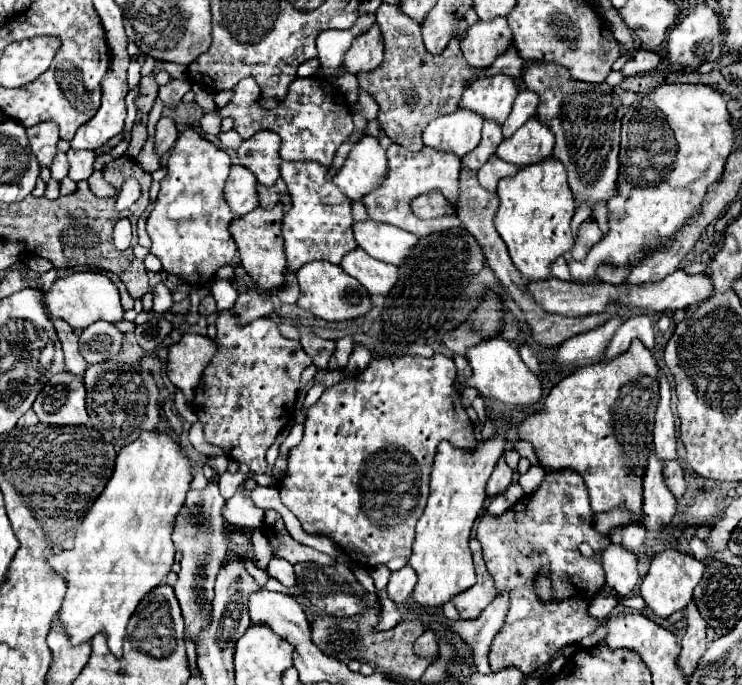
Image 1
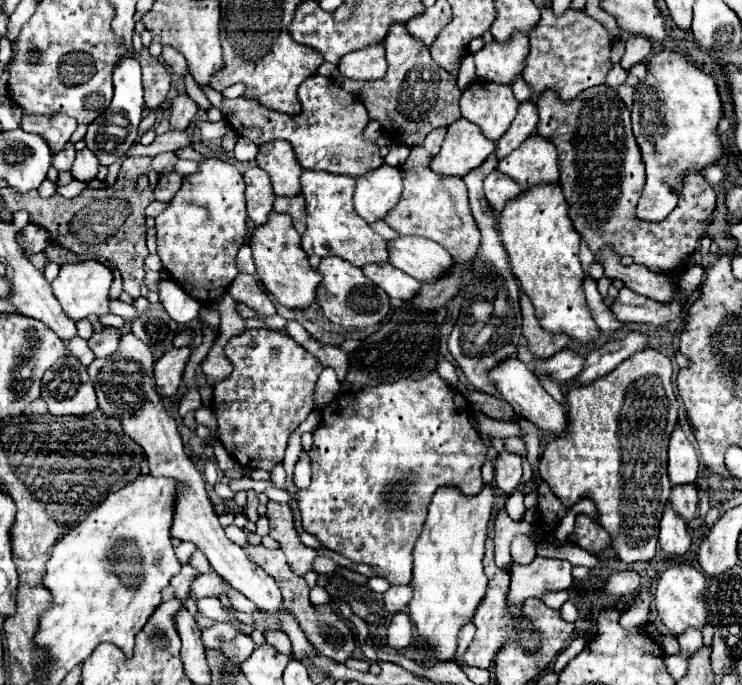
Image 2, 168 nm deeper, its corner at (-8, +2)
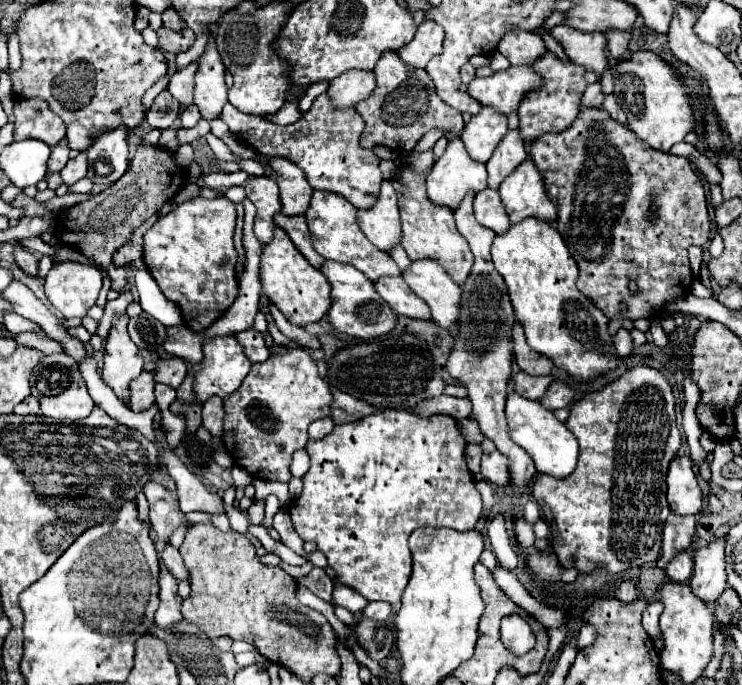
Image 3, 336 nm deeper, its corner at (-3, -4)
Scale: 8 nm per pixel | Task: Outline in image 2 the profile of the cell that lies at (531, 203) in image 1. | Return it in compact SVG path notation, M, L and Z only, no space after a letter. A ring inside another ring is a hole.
M558 182L536 184L508 200L500 214L498 230L510 256L512 272L520 280L526 296L532 300L540 326L550 332L566 332L580 344L596 340L598 326L590 316L582 292L584 270L578 260L580 234L568 214L568 202L562 186Z

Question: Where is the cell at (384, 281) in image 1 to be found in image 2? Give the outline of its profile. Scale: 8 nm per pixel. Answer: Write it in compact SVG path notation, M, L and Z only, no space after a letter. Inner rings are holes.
M388 262L366 264L362 268L362 272L364 272L364 276L368 280L372 280L374 284L378 284L390 298L406 300L408 296L412 296L416 292L416 288L420 288L418 280L414 280L412 276L400 272L398 268L394 268Z

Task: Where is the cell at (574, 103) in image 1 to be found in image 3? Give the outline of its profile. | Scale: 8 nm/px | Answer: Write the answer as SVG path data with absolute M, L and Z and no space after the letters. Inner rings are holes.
M583 108L571 130L565 130L563 134L543 134L539 142L531 144L529 154L543 174L549 200L557 206L559 216L555 228L579 266L577 288L593 300L609 320L663 318L661 314L667 302L691 292L693 276L687 248L691 244L703 246L709 240L711 224L703 184L687 158L653 150L635 138L627 126L615 122L603 108ZM653 202L659 208L657 222L647 220ZM629 280L639 284L639 296L629 296ZM621 304L627 306L625 312L621 310Z

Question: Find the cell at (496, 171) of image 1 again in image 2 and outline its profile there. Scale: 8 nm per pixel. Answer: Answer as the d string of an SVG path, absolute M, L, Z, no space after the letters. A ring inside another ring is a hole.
M494 170L486 180L484 180L484 194L486 194L486 200L488 204L494 208L494 210L502 210L504 204L518 196L520 194L520 186L514 178L510 176L504 176L500 174L498 170Z

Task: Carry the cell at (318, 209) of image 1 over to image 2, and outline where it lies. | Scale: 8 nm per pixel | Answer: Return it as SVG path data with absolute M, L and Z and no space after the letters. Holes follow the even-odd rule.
M304 170L300 176L302 184L302 194L306 198L306 232L302 234L302 250L306 256L338 256L348 260L354 266L364 266L370 262L386 262L388 260L388 250L384 248L386 240L382 236L376 236L368 222L354 210L352 204L352 194L354 194L354 178L346 174L332 174L332 172L312 172Z

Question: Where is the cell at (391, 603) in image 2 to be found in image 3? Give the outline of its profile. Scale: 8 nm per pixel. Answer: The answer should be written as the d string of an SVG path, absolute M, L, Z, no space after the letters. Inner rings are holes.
M369 602L361 614L363 614L363 618L381 622L381 620L387 620L389 618L391 606L387 606L387 602Z

